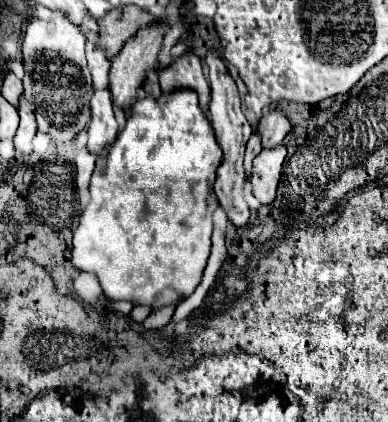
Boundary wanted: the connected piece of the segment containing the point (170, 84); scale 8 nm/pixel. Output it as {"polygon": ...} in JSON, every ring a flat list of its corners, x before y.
{"polygon":[[193,51,183,53,169,67,161,67,159,69,159,83,161,83,161,89,165,93,167,91,173,91,177,87,195,89,199,93,199,105,207,111,209,83,207,83,205,75,203,75,201,59]]}

